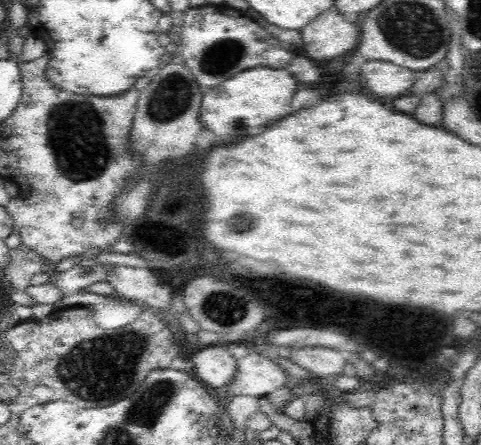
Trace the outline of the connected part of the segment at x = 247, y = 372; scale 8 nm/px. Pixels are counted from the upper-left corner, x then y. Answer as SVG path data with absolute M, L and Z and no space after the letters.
M251 353L238 360L238 370L230 384L222 390L226 395L264 397L290 385L290 375L264 356Z

